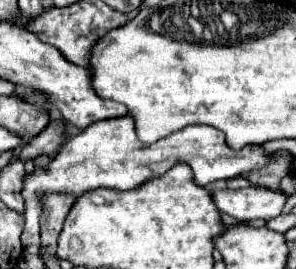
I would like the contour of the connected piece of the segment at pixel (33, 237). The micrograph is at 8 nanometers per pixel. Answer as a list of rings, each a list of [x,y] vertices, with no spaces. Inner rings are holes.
[[[131,115],[107,119],[93,123],[85,131],[67,139],[57,157],[49,163],[49,169],[35,169],[33,175],[25,177],[23,197],[25,197],[25,233],[21,235],[23,249],[27,253],[39,253],[39,217],[41,217],[41,199],[37,197],[47,193],[73,193],[83,195],[85,191],[107,187],[107,189],[137,189],[151,179],[165,175],[175,163],[185,161],[193,173],[195,183],[207,187],[219,179],[235,179],[247,175],[255,169],[271,163],[275,153],[265,151],[261,145],[247,145],[241,151],[233,151],[227,147],[223,133],[215,131],[215,127],[185,127],[179,133],[169,135],[153,145],[145,145],[135,135],[135,121]]]

